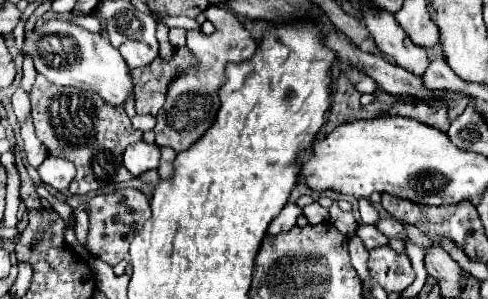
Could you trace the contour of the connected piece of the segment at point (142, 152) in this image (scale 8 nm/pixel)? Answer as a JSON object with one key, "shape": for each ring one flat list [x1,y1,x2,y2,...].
{"shape":[[141,140,125,150,123,162,133,176,141,176,147,170,159,168,159,158,161,158,161,148,157,144,147,144]]}

